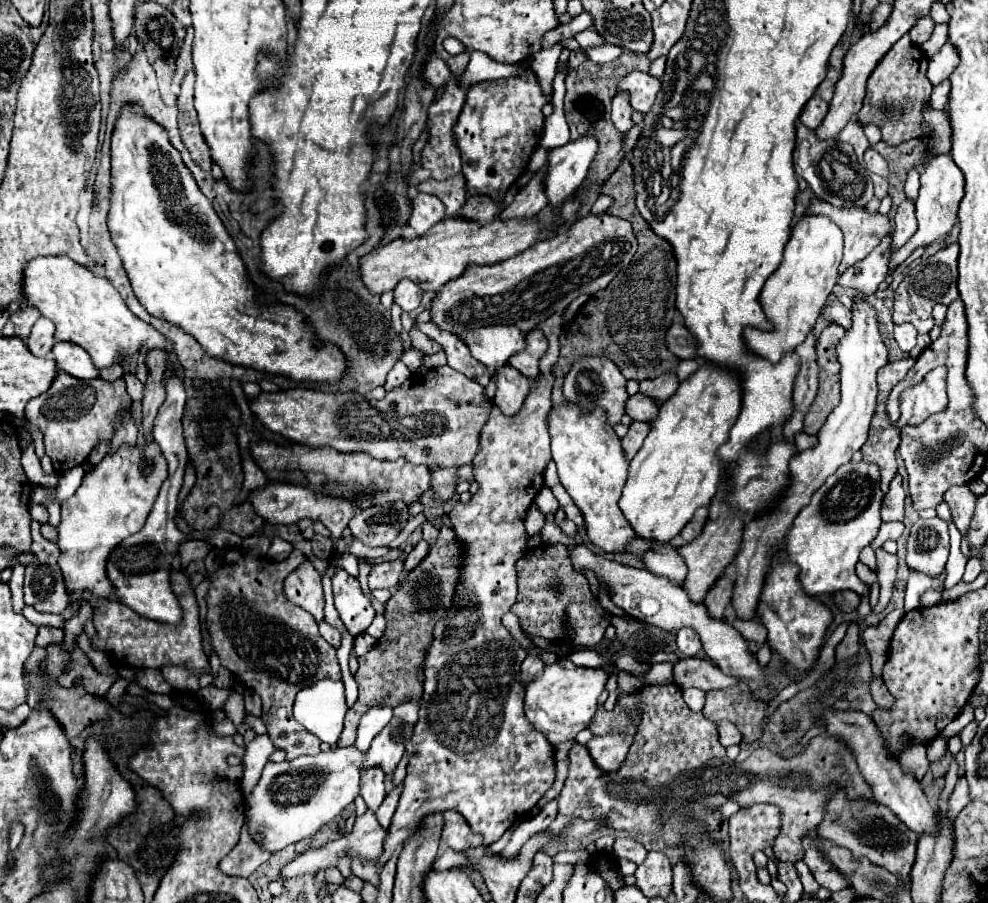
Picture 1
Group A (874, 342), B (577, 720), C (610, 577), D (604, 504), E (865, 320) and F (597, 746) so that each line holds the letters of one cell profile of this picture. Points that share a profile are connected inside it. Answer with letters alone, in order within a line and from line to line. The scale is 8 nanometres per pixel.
A E
B
C
D
F

